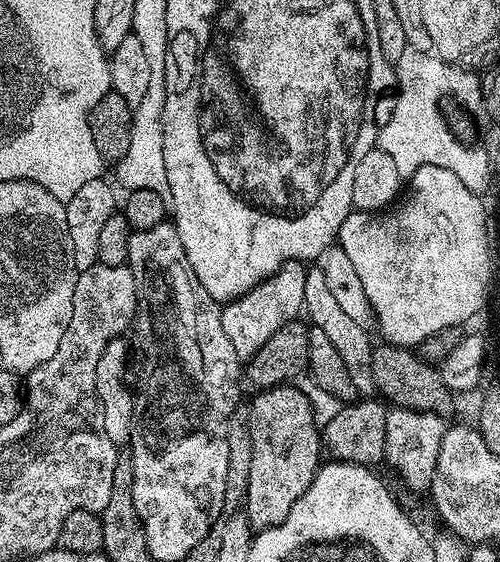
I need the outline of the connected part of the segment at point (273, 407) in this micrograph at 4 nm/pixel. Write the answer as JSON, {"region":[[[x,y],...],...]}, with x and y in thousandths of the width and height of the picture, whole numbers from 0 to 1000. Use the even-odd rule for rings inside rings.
{"region":[[[596,685],[536,689],[496,717],[500,776],[504,778],[504,835],[488,854],[492,929],[510,947],[560,934],[584,899],[608,884],[624,863],[648,810],[640,753],[628,747],[628,724]]]}

